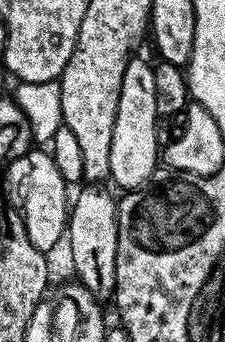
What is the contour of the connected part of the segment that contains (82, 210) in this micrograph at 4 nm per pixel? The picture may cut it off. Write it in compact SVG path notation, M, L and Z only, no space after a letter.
M84 186L79 189L80 193L75 193L74 199L70 204L70 211L68 214L68 231L66 233L66 248L68 244L68 248L72 251L72 268L76 271L75 279L79 281L79 283L83 284L84 289L90 293L92 293L93 297L100 298L100 296L108 296L111 297L113 293L116 291L116 255L118 254L118 222L116 221L116 209L118 207L117 197L114 195L111 196L110 193L104 189L104 186Z

